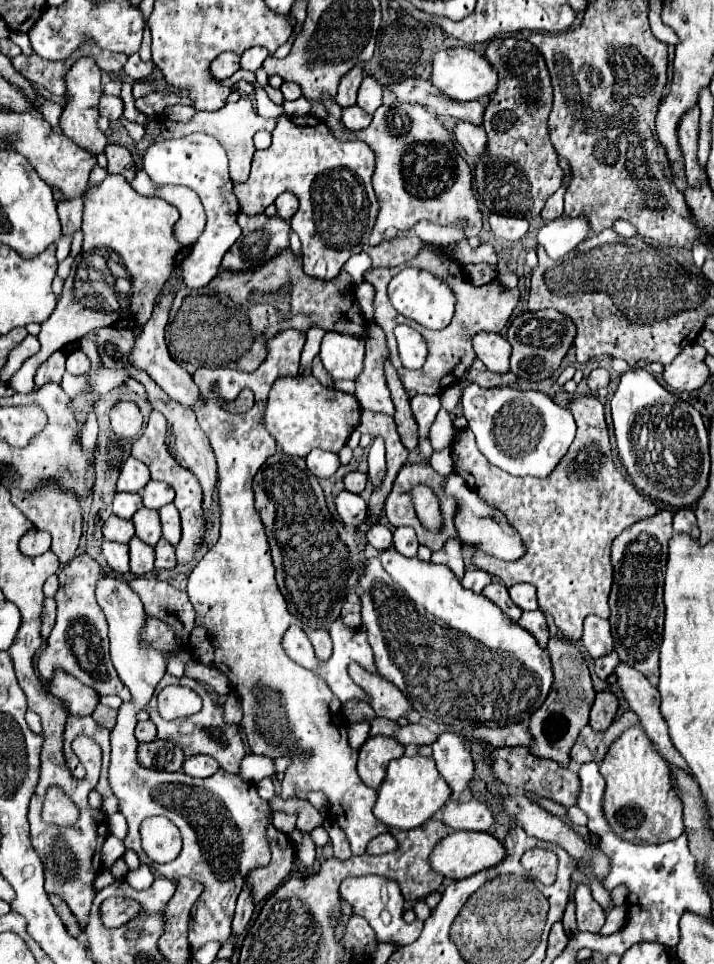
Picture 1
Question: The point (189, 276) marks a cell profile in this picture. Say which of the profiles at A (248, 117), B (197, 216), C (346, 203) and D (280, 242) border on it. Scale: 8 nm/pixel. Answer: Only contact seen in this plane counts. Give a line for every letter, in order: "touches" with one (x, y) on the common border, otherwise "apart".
A: touches (200, 133)
B: touches (186, 187)
C: touches (236, 197)
D: touches (234, 242)

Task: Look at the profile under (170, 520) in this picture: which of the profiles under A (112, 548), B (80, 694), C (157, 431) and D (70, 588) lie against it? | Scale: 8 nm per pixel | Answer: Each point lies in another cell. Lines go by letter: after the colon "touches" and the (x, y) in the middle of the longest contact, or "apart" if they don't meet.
A: apart
B: apart
C: touches (180, 523)
D: apart

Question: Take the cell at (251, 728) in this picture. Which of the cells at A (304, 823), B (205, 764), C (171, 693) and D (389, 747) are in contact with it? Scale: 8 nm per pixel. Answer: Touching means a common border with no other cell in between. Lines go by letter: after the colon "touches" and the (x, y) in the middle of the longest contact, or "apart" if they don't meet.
A: touches (285, 799)
B: apart
C: apart
D: touches (360, 776)

